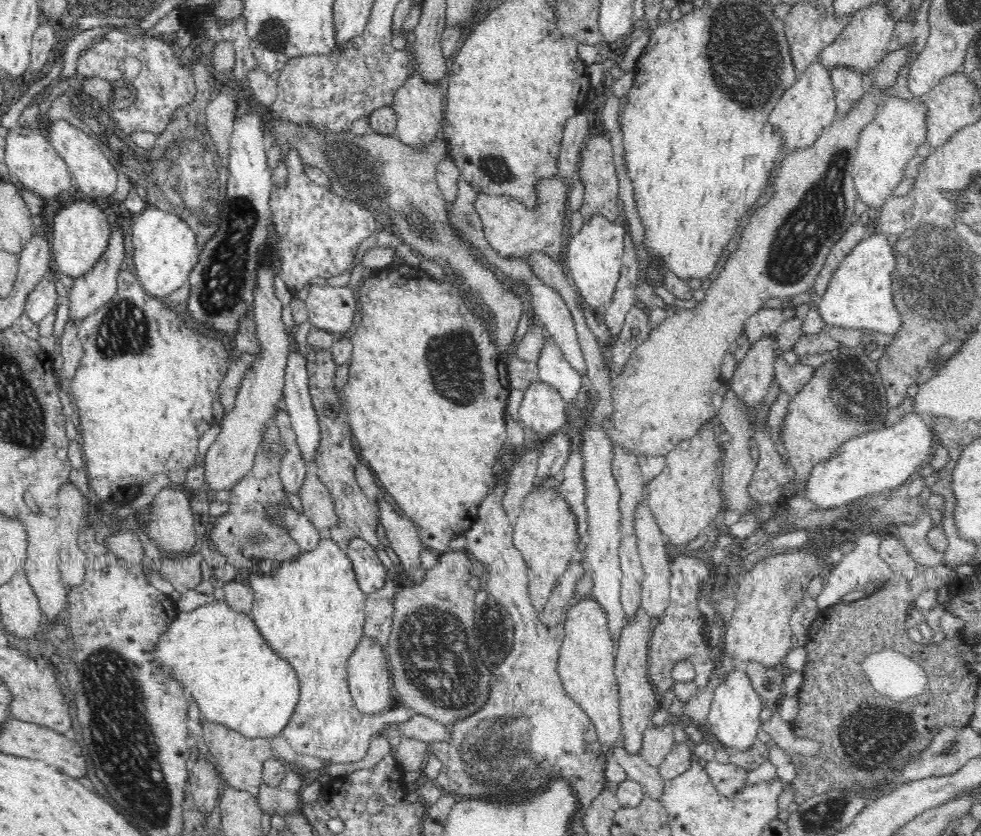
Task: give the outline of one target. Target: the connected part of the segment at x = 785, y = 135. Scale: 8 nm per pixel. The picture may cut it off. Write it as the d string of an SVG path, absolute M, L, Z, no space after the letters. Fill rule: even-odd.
M816 60L809 64L804 72L798 74L794 86L778 100L778 106L770 113L769 123L780 133L784 151L793 153L796 149L812 147L822 131L836 119L835 115L836 101L831 73Z

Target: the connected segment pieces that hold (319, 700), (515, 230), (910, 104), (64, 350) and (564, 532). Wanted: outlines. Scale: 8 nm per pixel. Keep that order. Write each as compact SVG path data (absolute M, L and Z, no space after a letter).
M326 534L323 535L318 543L318 546L314 550L307 553L300 552L294 560L276 564L274 571L275 573L271 576L260 573L259 577L252 580L251 589L254 590L254 600L252 602L250 617L254 621L258 631L261 633L261 636L264 638L265 643L269 646L269 648L272 648L272 651L276 653L281 660L288 662L288 665L296 674L296 679L300 682L300 684L298 684L298 691L300 691L298 704L296 704L295 712L292 714L290 721L288 724L285 724L284 728L282 728L281 734L284 738L286 738L288 744L290 744L294 752L298 754L302 754L304 756L318 756L320 758L324 758L324 760L328 761L330 764L356 763L367 755L371 738L382 728L382 726L384 726L384 724L406 722L406 720L409 720L415 714L410 708L397 703L389 710L384 710L383 713L367 717L362 715L354 706L352 695L350 694L350 687L348 686L347 681L347 663L350 656L352 656L352 653L356 651L358 644L360 644L362 638L364 637L363 629L365 624L364 616L366 594L364 594L362 589L358 586L356 575L347 553L344 552L335 543L335 541Z
M556 175L538 184L539 205L535 208L536 210L529 210L518 199L507 195L486 194L478 190L476 190L476 200L473 204L484 229L484 239L500 256L520 258L539 251L545 252L551 261L555 261L561 260L558 254L564 250L562 230L564 230L565 212L568 210L568 194L569 188Z
M886 97L880 104L872 122L867 124L860 132L857 143L853 172L853 180L856 189L857 198L865 205L869 206L870 211L882 208L891 197L894 198L894 191L905 178L908 162L916 156L918 148L927 143L926 130L926 107L918 99L912 97L911 100L904 100L900 97Z
M68 321L60 341L60 352L63 360L60 363L60 369L54 372L57 382L70 381L75 375L82 356L84 356L82 343L80 343L80 339L78 339L77 332L78 325Z
M550 477L549 481L545 482L545 487L539 491L530 491L521 502L522 510L518 514L516 525L513 526L514 546L520 551L526 565L532 568L527 572L527 587L531 605L538 612L544 608L558 578L578 556L576 519L568 503L560 495L559 482L558 478Z

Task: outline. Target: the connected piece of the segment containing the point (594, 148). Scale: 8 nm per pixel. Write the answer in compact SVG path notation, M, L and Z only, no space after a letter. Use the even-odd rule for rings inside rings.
M607 135L589 137L582 150L578 176L585 186L583 203L578 211L585 222L598 215L612 223L621 221L622 203L618 195L618 178L614 168L613 149L609 137Z

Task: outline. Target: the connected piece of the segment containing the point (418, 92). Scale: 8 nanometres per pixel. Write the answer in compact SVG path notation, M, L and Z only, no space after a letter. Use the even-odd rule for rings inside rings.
M415 71L412 77L396 91L393 98L393 109L397 116L396 134L400 142L412 149L430 148L430 144L436 138L436 133L442 126L442 97L443 85L430 85L424 83L424 79Z

